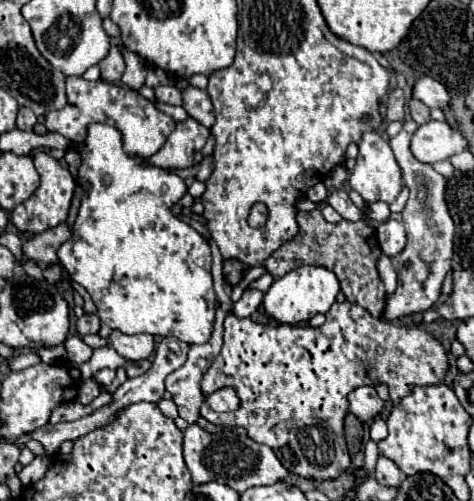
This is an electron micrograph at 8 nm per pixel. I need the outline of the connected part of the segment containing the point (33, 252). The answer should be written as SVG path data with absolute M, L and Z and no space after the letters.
M60 225L60 227L54 227L52 231L44 231L40 235L34 235L32 239L28 239L24 243L24 257L26 259L32 259L36 261L40 267L48 267L52 263L56 263L56 249L68 241L72 237L68 225Z

